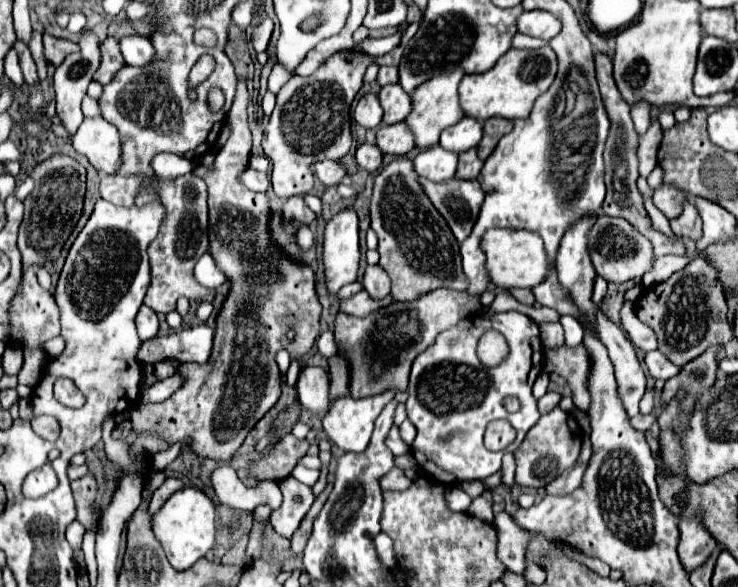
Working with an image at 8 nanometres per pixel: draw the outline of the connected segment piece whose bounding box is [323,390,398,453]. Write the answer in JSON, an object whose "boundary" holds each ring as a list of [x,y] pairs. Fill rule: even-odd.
{"boundary":[[[389,390],[365,399],[335,399],[327,417],[323,419],[323,431],[327,439],[343,451],[365,451],[375,419],[383,411],[385,403],[389,403],[389,399],[393,399],[397,392]]]}

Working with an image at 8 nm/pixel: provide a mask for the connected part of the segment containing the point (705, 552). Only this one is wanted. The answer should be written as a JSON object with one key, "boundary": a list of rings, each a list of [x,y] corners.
{"boundary":[[[693,513],[691,517],[681,516],[679,531],[679,559],[685,569],[691,571],[705,563],[705,559],[715,549],[717,541],[713,539],[713,535],[709,535],[709,531],[705,531],[705,525],[701,525],[701,513]]]}

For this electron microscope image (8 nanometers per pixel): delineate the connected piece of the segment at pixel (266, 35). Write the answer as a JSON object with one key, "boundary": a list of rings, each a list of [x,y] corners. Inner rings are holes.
{"boundary":[[[265,17],[259,25],[253,27],[253,31],[251,31],[251,43],[253,43],[255,51],[265,51],[267,49],[271,33],[273,33],[273,21],[269,17]]]}

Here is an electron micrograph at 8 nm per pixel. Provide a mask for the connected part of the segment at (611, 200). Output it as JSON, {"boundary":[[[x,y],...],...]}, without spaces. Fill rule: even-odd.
{"boundary":[[[595,51],[595,71],[597,71],[597,81],[599,81],[599,89],[603,95],[603,103],[605,109],[609,113],[611,119],[611,133],[607,139],[607,149],[605,149],[605,185],[607,185],[607,197],[603,203],[603,213],[607,213],[609,217],[621,217],[627,219],[629,223],[633,223],[633,227],[637,227],[637,231],[641,231],[641,235],[645,235],[655,249],[655,255],[685,255],[685,241],[679,235],[663,235],[661,231],[657,231],[651,223],[649,213],[643,207],[643,197],[637,189],[637,155],[635,155],[635,145],[637,145],[637,133],[633,129],[633,121],[629,115],[629,105],[625,103],[625,99],[621,97],[621,93],[617,91],[617,85],[613,81],[613,67],[611,67],[611,59],[605,53]]]}

